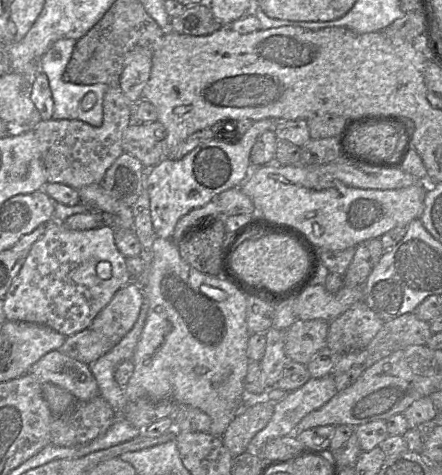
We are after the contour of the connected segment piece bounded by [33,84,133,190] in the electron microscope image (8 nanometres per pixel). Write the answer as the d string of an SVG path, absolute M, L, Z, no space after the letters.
M116 84L109 86L104 95L103 122L99 127L79 120L41 120L33 131L39 142L47 182L64 184L76 190L100 183L107 169L123 153L122 135L132 123L132 106Z

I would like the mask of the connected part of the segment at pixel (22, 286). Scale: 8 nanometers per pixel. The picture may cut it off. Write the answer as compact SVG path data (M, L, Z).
M53 221L42 237L32 246L21 270L4 297L3 311L9 321L23 321L47 326L65 337L74 335L90 325L114 294L132 281L126 268L126 258L114 241L114 229L100 227L70 230L63 222Z

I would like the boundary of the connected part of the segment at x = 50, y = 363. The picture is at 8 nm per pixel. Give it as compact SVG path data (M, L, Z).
M55 350L44 355L29 370L41 383L52 383L69 393L77 401L90 401L100 396L90 366Z

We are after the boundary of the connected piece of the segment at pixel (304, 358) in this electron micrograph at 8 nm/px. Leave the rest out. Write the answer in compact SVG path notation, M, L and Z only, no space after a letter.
M297 319L285 331L285 354L288 360L307 365L324 347L329 322Z

